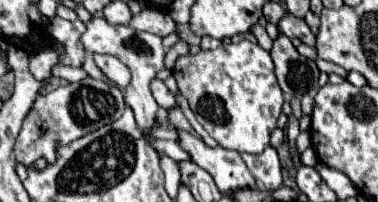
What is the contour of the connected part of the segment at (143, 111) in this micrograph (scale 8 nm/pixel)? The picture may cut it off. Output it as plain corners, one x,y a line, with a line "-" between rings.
94,17
88,25
86,25
86,33
82,35
82,43
86,47
86,51
90,53
108,53
118,57
132,73
132,101
126,101
134,115
136,115
136,123
138,127
144,131
144,135
148,135
150,139
156,139
152,135
152,129
156,127
156,119
160,115
160,107
154,101
152,93
150,93
150,81
158,75
158,71
164,69
164,49
162,49
162,39
158,35
152,33
144,33
144,31
136,31
128,25
112,25
102,19
102,17

